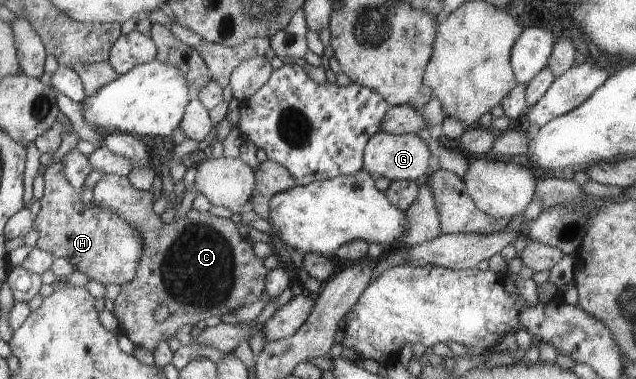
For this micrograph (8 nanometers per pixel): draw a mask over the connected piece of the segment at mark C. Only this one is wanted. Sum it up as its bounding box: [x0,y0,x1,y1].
[93,174,269,351]

